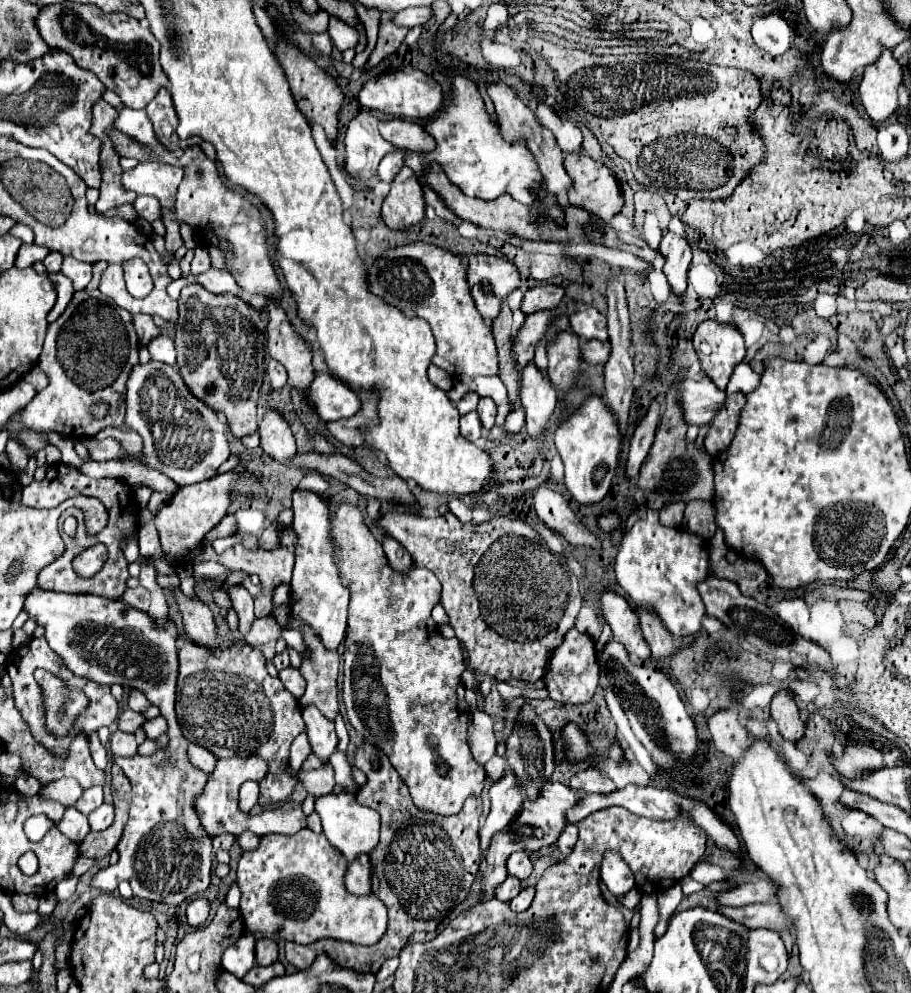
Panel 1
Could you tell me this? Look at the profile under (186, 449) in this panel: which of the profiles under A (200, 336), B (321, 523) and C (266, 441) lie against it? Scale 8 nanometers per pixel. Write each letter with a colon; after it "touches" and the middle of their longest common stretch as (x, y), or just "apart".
A: touches (200, 398)
B: apart
C: apart

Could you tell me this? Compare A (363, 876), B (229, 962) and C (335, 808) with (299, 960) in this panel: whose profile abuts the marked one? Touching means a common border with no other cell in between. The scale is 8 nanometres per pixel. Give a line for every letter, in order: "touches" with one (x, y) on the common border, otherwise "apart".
A: touches (370, 866)
B: apart
C: touches (379, 818)

